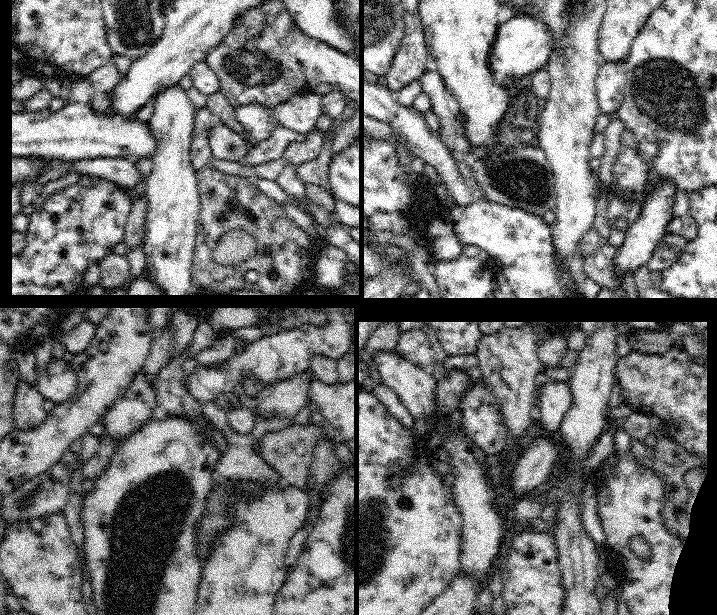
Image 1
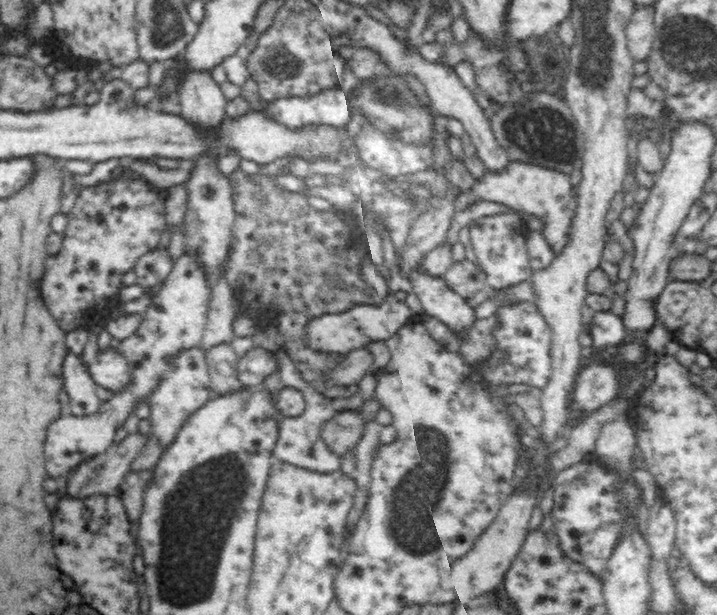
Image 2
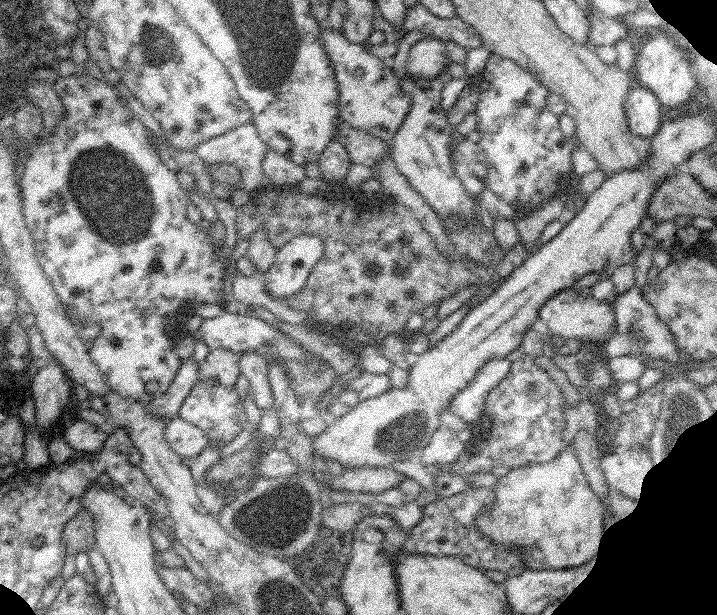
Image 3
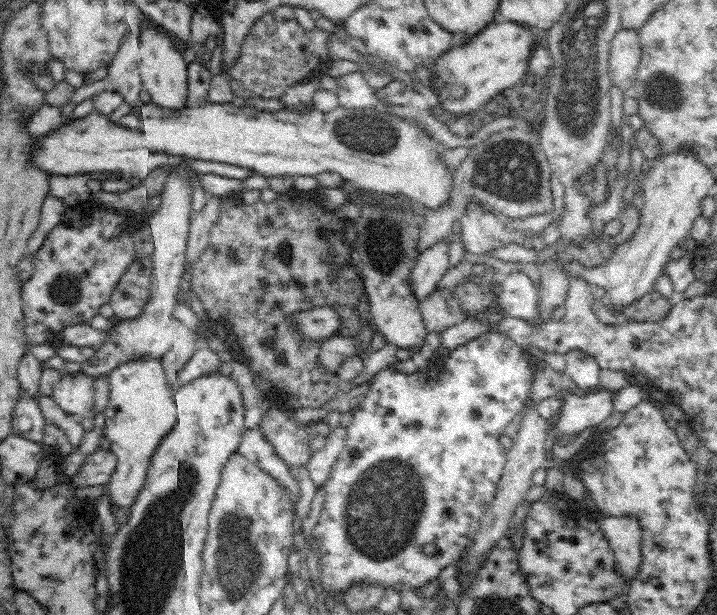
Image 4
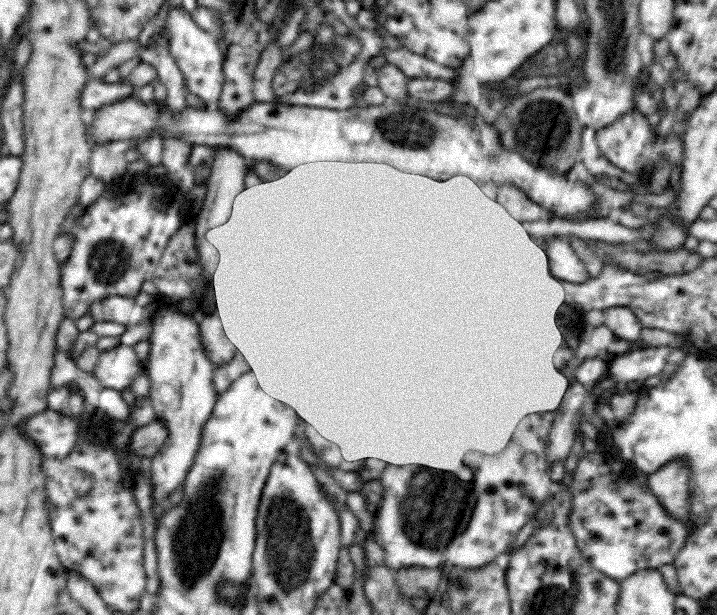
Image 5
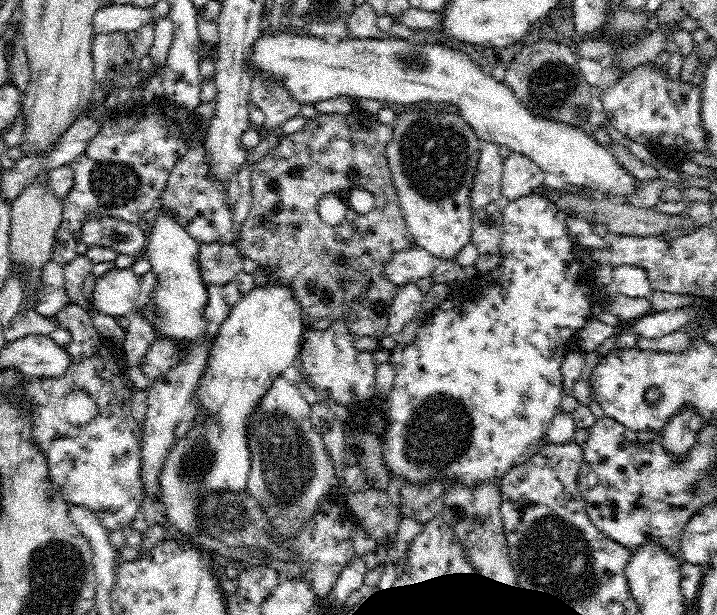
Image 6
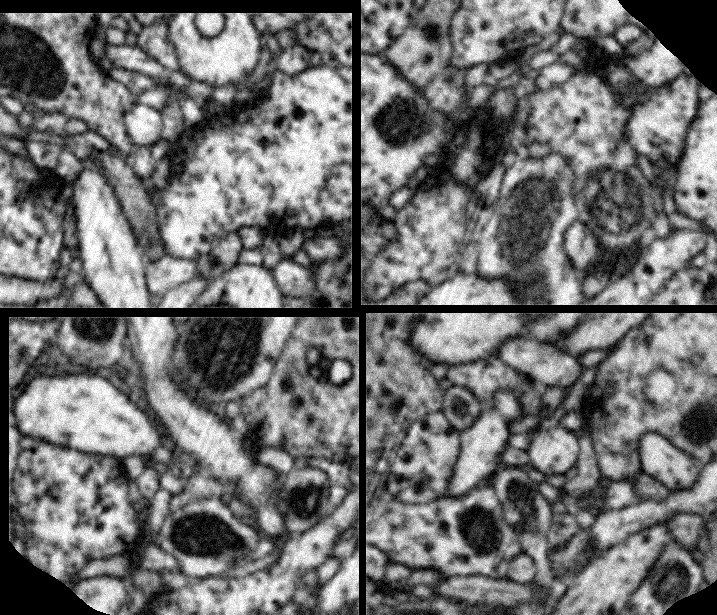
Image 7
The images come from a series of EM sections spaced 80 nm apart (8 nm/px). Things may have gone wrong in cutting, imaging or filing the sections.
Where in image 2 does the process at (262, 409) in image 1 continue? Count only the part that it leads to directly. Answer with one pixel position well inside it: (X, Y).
(360, 363)

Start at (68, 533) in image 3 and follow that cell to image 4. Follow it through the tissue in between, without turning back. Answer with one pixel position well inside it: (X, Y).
(654, 307)

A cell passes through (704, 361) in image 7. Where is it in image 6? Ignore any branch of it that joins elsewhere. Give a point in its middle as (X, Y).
(98, 466)

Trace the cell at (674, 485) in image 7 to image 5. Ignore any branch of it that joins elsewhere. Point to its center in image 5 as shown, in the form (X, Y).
(56, 434)

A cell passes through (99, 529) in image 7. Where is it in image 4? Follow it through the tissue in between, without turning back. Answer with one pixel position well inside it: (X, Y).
(396, 28)

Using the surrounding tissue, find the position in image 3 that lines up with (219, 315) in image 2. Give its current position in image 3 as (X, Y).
(391, 175)

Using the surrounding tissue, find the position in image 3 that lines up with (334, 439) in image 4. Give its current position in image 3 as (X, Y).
(197, 207)

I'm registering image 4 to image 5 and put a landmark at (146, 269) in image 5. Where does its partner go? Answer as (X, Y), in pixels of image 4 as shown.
(106, 293)

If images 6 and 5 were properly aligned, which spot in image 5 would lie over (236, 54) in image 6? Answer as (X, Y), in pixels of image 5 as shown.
(232, 125)

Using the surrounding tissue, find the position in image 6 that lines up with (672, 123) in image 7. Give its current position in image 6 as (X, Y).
(237, 610)

